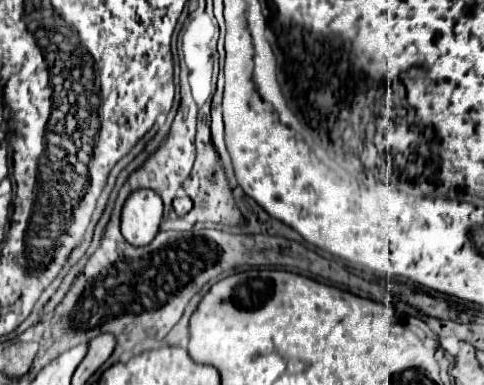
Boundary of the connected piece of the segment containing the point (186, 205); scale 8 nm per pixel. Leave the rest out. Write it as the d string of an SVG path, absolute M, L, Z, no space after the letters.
M176 197L172 201L172 207L174 207L174 213L178 217L182 217L182 215L186 215L192 209L192 201L190 201L190 197Z

